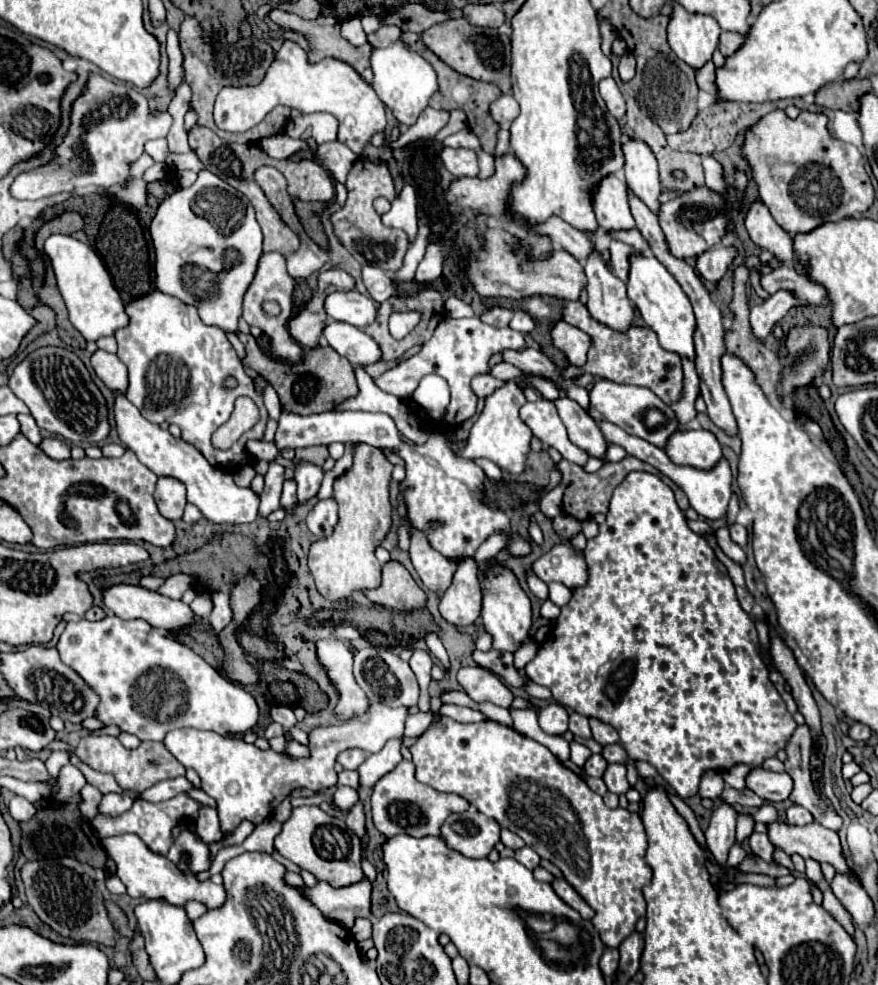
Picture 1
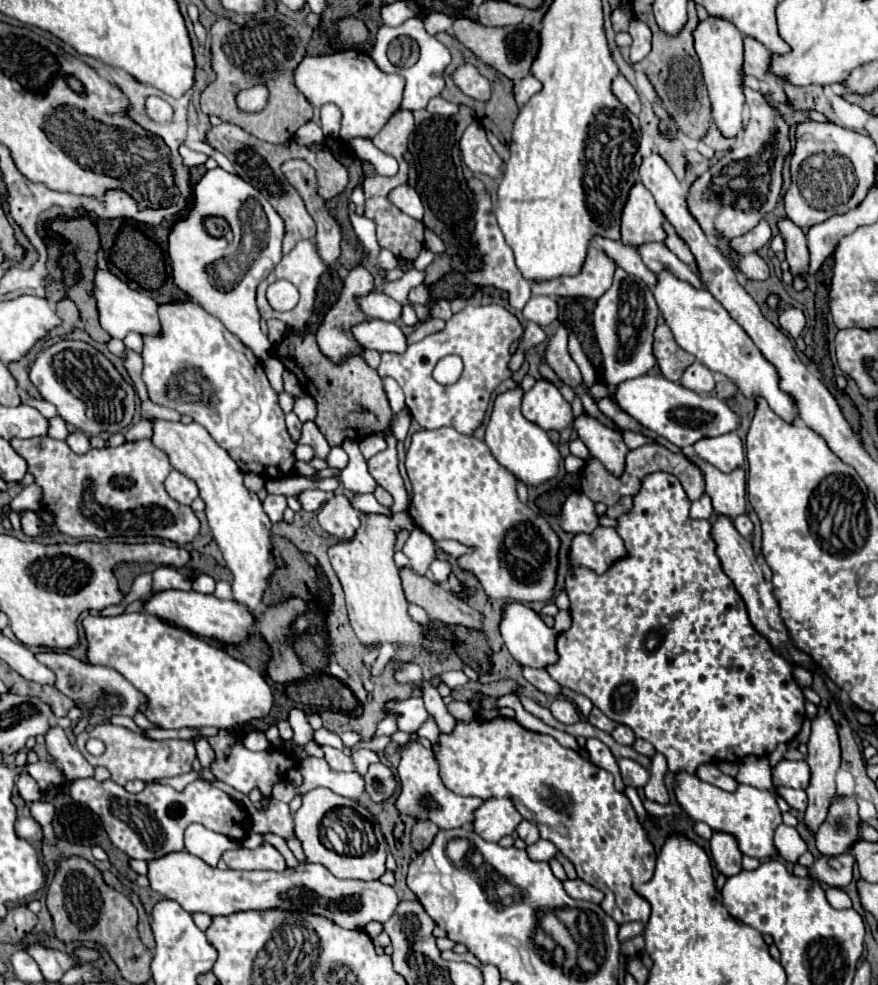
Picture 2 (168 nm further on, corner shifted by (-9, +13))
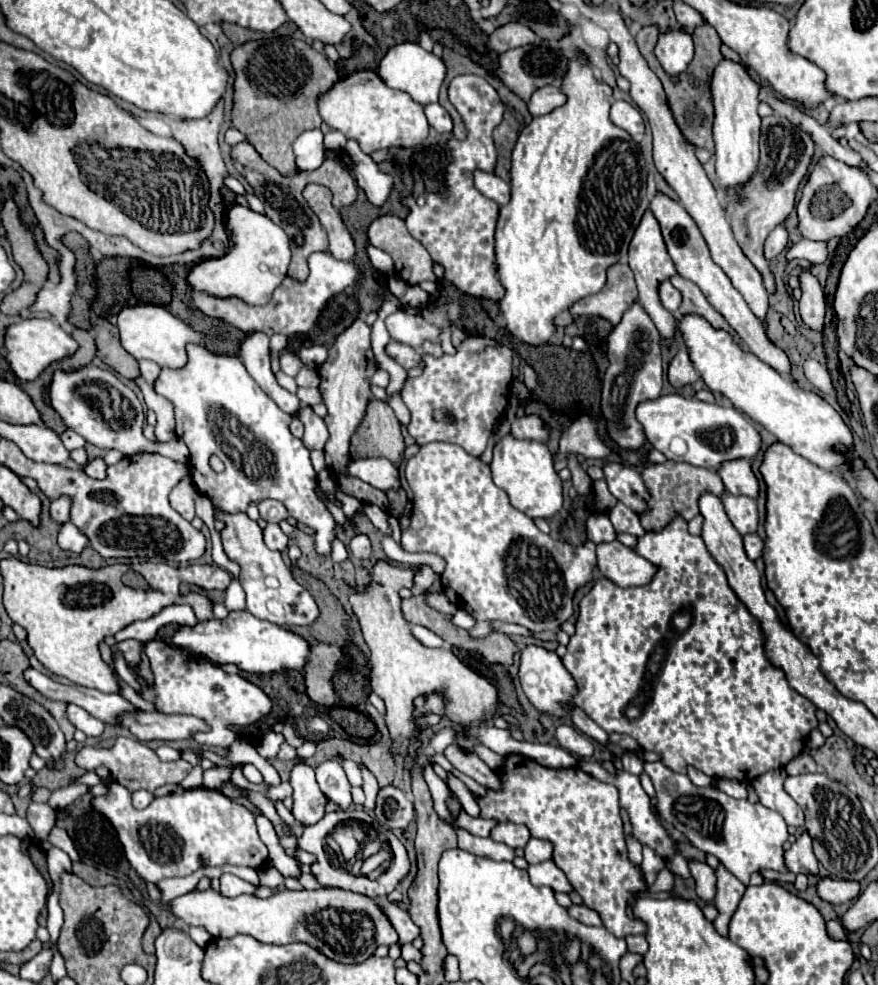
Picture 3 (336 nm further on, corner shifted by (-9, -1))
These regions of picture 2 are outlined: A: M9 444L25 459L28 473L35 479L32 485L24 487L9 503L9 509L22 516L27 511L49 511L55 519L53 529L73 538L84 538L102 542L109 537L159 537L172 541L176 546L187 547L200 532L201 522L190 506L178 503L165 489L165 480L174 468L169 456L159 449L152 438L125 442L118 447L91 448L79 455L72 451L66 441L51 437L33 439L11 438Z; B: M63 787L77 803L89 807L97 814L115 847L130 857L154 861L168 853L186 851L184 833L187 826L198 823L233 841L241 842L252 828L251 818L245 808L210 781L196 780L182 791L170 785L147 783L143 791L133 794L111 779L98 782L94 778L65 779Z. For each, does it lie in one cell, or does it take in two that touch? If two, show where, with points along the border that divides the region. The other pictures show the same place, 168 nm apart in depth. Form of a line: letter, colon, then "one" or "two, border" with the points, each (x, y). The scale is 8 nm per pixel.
A: two, border (34, 483), (41, 490), (40, 504), (42, 509)
B: one

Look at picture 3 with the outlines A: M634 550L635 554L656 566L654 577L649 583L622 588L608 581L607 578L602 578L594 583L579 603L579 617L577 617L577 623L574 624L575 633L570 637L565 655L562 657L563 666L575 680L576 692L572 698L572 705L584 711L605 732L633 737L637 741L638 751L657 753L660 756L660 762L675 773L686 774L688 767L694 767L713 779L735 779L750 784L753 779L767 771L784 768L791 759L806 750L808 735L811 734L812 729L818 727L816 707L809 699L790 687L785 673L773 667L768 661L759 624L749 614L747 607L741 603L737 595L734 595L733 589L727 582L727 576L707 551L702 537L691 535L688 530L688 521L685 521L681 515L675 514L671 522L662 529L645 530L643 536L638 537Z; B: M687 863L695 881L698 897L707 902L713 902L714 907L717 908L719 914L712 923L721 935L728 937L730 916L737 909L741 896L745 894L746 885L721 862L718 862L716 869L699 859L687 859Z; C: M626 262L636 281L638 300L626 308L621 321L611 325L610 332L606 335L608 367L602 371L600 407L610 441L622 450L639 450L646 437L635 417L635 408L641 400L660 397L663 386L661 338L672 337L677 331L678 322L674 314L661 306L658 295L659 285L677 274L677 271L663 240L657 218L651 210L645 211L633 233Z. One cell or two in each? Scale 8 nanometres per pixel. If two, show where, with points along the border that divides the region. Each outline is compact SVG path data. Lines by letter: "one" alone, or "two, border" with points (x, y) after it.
A: one
B: two, border (714, 869), (716, 891), (712, 901)
C: two, border (638, 299), (638, 302), (662, 336)

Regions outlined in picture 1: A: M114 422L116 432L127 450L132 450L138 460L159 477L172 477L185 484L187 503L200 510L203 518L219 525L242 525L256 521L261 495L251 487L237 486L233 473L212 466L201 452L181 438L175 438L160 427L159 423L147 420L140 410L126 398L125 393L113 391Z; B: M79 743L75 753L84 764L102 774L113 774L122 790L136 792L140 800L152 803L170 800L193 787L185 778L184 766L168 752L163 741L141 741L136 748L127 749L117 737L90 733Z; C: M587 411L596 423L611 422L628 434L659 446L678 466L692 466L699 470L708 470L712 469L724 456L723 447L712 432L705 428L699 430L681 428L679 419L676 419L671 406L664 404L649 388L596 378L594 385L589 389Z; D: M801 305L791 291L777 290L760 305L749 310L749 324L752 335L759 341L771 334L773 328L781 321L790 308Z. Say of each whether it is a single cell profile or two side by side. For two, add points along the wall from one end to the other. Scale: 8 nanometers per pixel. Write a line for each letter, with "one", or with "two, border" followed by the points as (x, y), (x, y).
A: one
B: two, border (184, 776), (180, 775), (160, 780), (138, 794)
C: two, border (681, 428), (666, 440), (663, 448)
D: one

